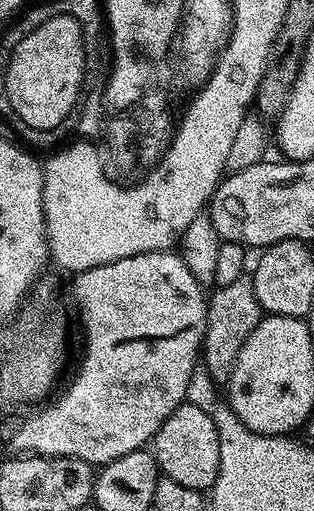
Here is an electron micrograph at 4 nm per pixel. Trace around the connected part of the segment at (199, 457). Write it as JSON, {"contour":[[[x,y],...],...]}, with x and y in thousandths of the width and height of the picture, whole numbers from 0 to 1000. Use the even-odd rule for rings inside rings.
{"contour":[[[602,785],[580,787],[510,832],[484,861],[484,881],[506,924],[599,957],[666,963],[688,926],[701,926],[701,847],[688,847],[675,816]]]}

